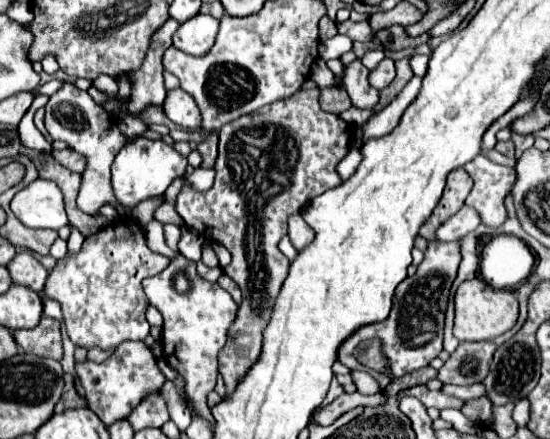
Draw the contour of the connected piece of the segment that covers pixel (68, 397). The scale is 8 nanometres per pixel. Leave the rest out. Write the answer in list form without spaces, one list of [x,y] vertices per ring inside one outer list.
[[[65,374],[65,386],[63,386],[63,394],[61,400],[55,406],[55,412],[63,412],[65,408],[79,408],[79,406],[87,406],[83,402],[83,398],[77,394],[75,386],[73,386],[73,376]]]

